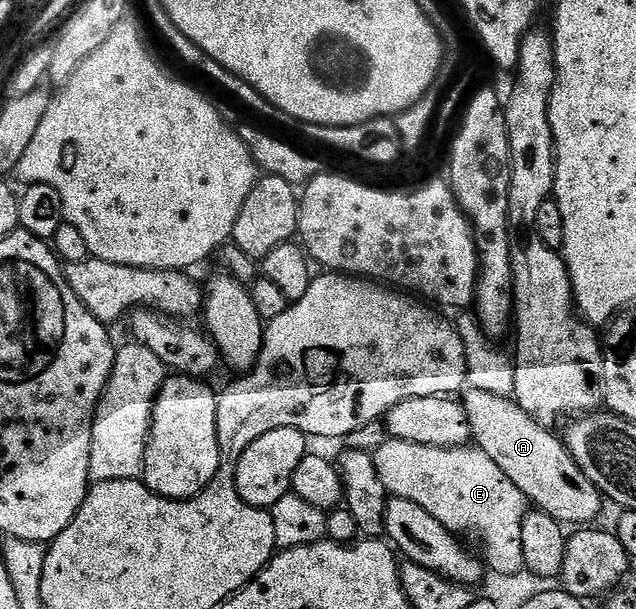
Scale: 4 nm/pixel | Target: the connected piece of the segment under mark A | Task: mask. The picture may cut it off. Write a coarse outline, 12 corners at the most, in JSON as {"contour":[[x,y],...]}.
{"contour":[[463,392],[475,446],[533,508],[592,525],[600,490],[515,398]]}

